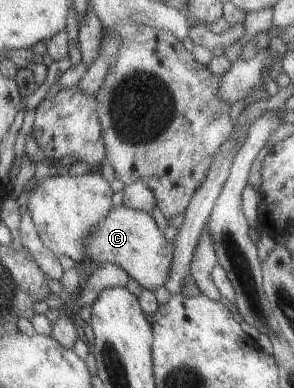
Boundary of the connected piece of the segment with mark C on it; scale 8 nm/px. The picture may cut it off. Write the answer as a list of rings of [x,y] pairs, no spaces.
[[[118,205],[112,207],[106,217],[88,233],[84,241],[84,259],[89,260],[93,267],[100,263],[117,265],[140,287],[154,291],[163,285],[170,273],[172,242],[164,238],[149,213]]]

